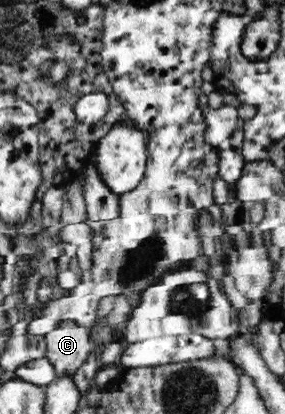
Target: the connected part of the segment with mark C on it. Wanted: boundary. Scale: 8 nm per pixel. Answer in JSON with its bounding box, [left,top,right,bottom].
[43,320,96,375]

